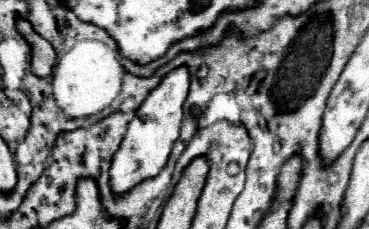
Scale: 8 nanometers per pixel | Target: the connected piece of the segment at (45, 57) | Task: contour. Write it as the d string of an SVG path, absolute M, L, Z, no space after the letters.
M18 20L16 24L18 32L32 44L32 72L40 78L46 78L52 74L52 68L56 64L56 52L50 42L40 38L28 20Z

